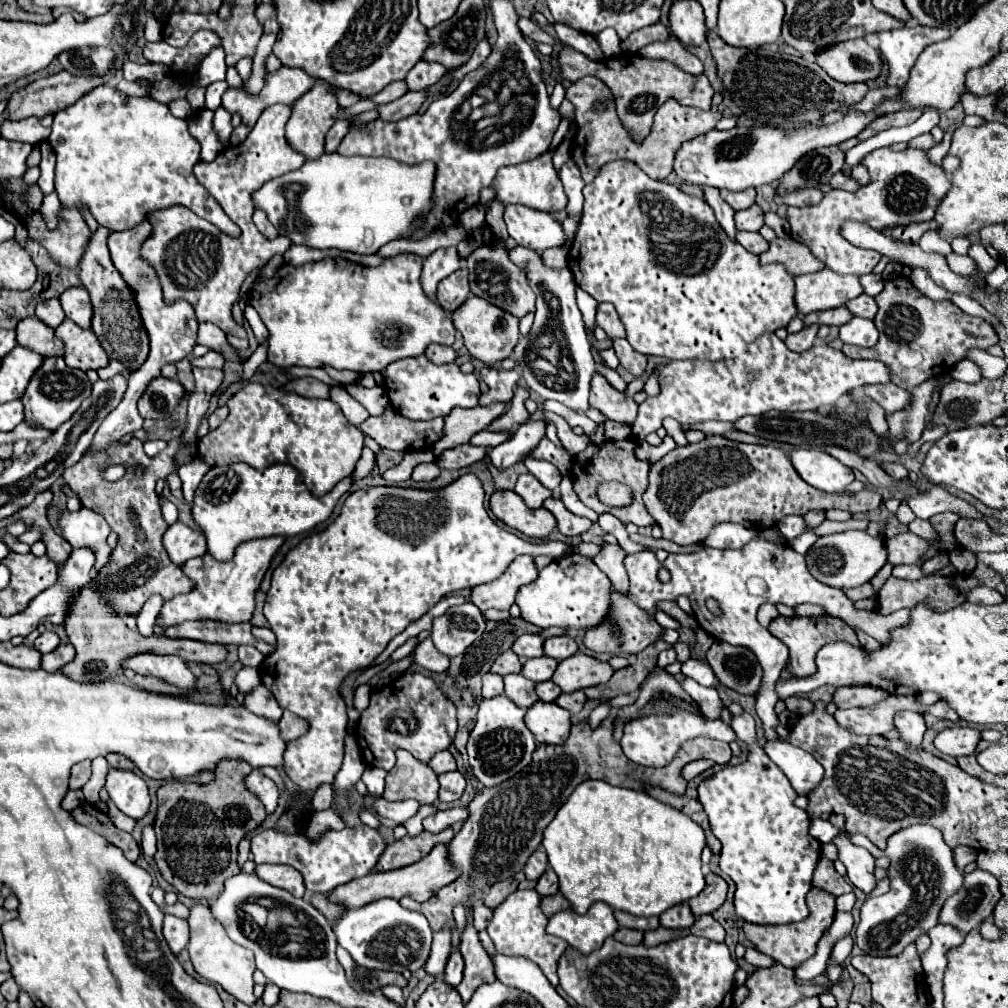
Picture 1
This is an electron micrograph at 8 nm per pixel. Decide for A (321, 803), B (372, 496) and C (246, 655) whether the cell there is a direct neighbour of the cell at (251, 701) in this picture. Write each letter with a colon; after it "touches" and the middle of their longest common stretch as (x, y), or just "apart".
A: apart
B: touches (273, 695)
C: apart

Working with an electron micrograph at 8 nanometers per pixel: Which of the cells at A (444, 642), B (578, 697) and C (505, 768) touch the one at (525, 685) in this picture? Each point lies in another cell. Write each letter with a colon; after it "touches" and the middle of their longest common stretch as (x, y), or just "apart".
A: apart
B: apart
C: touches (513, 702)

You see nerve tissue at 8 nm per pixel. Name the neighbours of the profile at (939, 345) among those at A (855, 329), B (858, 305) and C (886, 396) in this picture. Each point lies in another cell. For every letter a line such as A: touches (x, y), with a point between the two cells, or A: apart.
A: touches (872, 345)
B: touches (877, 307)
C: touches (898, 385)

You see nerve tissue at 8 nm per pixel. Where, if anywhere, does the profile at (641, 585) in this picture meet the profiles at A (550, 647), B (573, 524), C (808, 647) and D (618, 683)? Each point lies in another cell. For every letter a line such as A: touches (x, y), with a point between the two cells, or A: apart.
A: apart
B: apart
C: touches (783, 643)
D: apart

